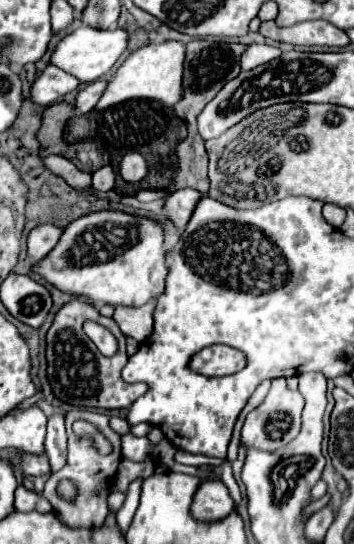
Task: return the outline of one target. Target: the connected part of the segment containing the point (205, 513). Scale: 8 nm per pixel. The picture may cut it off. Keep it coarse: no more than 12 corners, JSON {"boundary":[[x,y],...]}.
{"boundary":[[221,480],[199,486],[191,514],[203,522],[229,516],[235,502]]}

